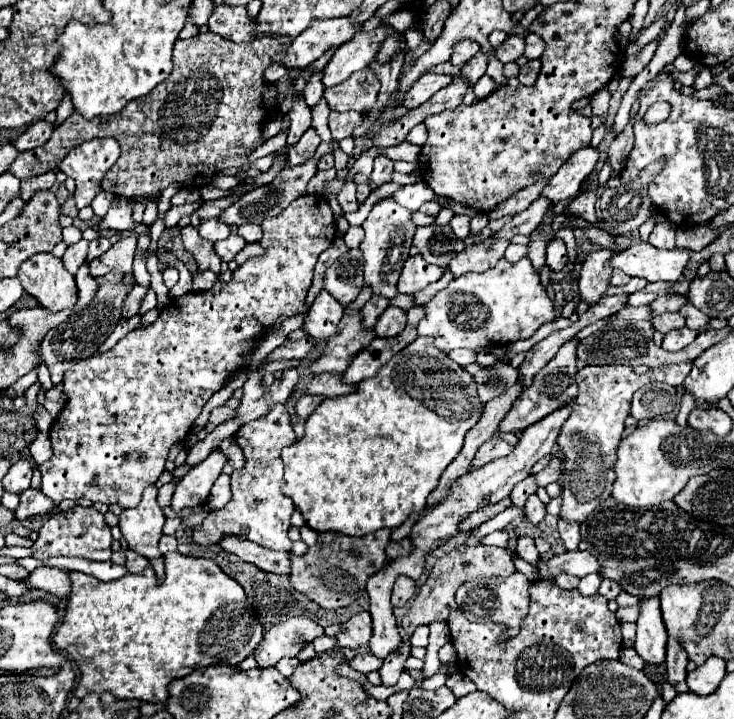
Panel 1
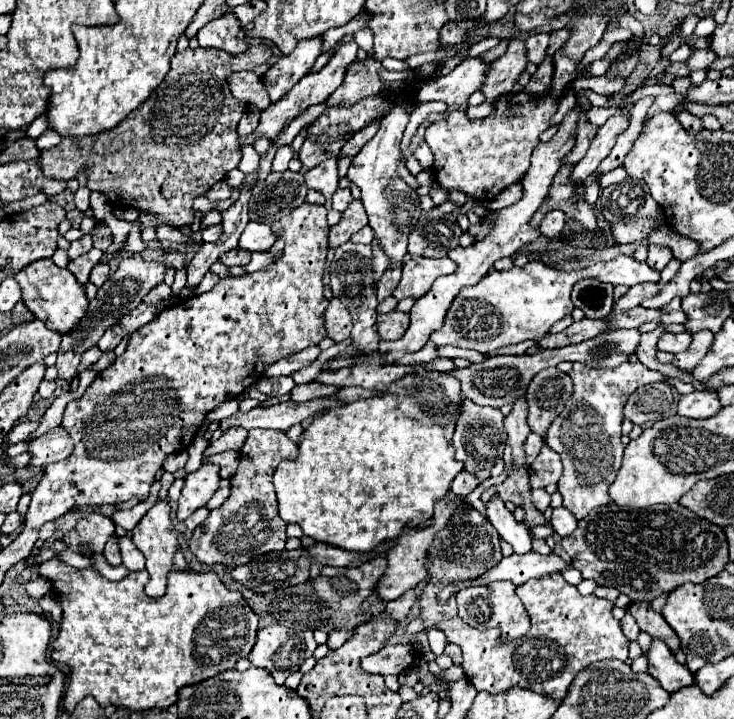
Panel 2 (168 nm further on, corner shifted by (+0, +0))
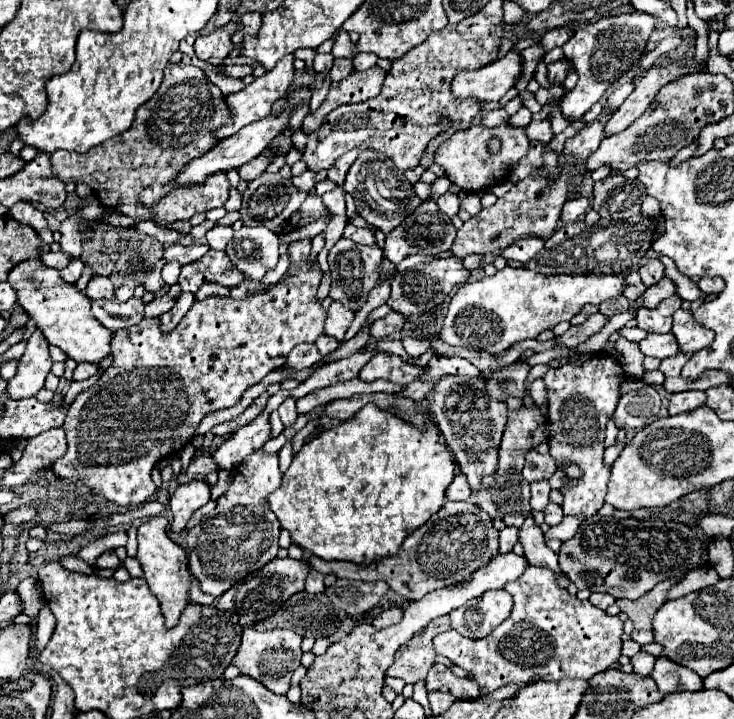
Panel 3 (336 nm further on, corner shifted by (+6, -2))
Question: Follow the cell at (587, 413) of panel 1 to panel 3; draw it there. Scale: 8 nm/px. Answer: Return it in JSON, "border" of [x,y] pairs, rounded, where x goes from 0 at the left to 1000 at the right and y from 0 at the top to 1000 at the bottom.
{"border":[[[808,492],[802,501],[792,506],[770,506],[759,515],[748,515],[743,520],[743,540],[748,551],[748,576],[745,576],[745,595],[748,595],[748,620],[751,634],[759,640],[762,654],[767,654],[764,643],[778,640],[794,654],[794,668],[783,670],[781,676],[767,679],[767,712],[770,718],[808,718],[822,704],[822,693],[827,687],[827,668],[830,651],[822,645],[824,629],[824,590],[838,573],[838,562],[843,559],[843,537],[851,531],[851,517],[841,498],[830,492]]]}

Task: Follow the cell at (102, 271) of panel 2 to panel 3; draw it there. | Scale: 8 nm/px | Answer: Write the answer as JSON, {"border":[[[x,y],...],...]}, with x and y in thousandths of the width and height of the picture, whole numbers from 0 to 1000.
{"border":[[[127,384],[121,398],[116,401],[116,412],[124,417],[157,417],[157,398],[146,384]]]}

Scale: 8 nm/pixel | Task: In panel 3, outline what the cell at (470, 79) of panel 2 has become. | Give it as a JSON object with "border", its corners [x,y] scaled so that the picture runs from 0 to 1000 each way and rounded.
{"border":[[[696,70],[691,78],[680,81],[674,89],[666,89],[663,95],[653,95],[647,100],[625,100],[625,106],[620,106],[614,117],[614,125],[623,136],[647,134],[658,142],[674,145],[688,134],[693,122],[702,120],[710,103],[710,75],[704,70]]]}

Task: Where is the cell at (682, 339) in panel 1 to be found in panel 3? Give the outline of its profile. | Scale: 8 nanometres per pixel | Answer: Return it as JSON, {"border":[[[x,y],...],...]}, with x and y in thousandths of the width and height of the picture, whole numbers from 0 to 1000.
{"border":[[[914,462],[911,465],[881,465],[871,476],[871,487],[879,495],[890,495],[890,498],[903,501],[903,498],[920,495],[925,490],[925,481],[922,481],[922,473]]]}

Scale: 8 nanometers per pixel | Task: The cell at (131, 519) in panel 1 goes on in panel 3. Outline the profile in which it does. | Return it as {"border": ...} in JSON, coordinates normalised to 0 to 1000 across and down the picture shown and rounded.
{"border":[[[222,718],[203,720],[198,729],[192,729],[187,737],[187,751],[189,751],[187,779],[195,787],[198,807],[219,840],[219,851],[225,857],[225,873],[236,873],[236,871],[241,871],[247,851],[257,840],[260,801],[257,801],[257,790],[255,790],[255,771],[247,759],[241,759],[236,751],[230,751],[228,720],[222,720]]]}

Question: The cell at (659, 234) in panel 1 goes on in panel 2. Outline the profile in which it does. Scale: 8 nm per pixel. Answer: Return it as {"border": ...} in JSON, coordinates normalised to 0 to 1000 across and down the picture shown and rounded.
{"border":[[[884,339],[884,356],[881,356],[881,364],[884,370],[895,373],[895,376],[903,376],[906,367],[917,359],[914,353],[914,345],[909,342],[895,342],[895,339]]]}

